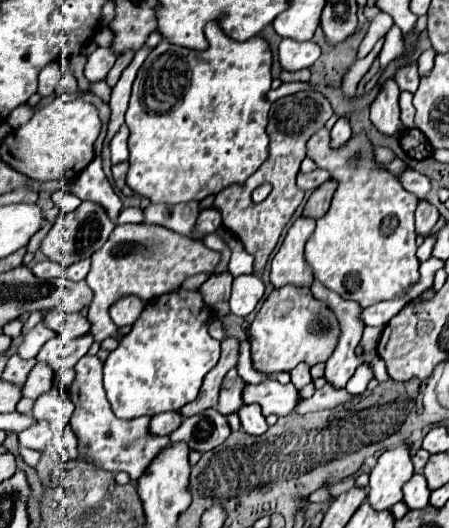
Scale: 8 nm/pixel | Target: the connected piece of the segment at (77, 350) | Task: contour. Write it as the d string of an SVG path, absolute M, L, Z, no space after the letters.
M86 334L72 342L64 342L64 338L54 336L50 342L46 342L36 360L46 362L54 372L64 372L76 366L76 362L88 352L92 342L94 342L92 334Z

